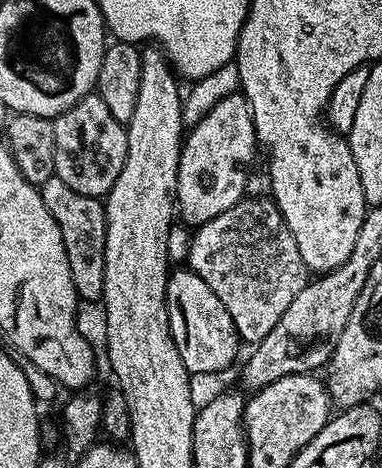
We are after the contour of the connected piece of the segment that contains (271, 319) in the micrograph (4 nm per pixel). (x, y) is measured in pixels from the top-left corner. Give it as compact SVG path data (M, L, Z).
M245 196L238 204L234 204L234 208L226 208L222 216L214 216L214 220L195 227L191 235L186 266L200 276L218 299L222 300L226 312L229 312L230 318L234 320L241 341L249 344L258 343L266 337L281 319L282 313L286 312L287 306L293 303L298 292L306 288L310 281L310 271L298 252L298 244L294 244L294 236L284 223L282 212L268 196Z

